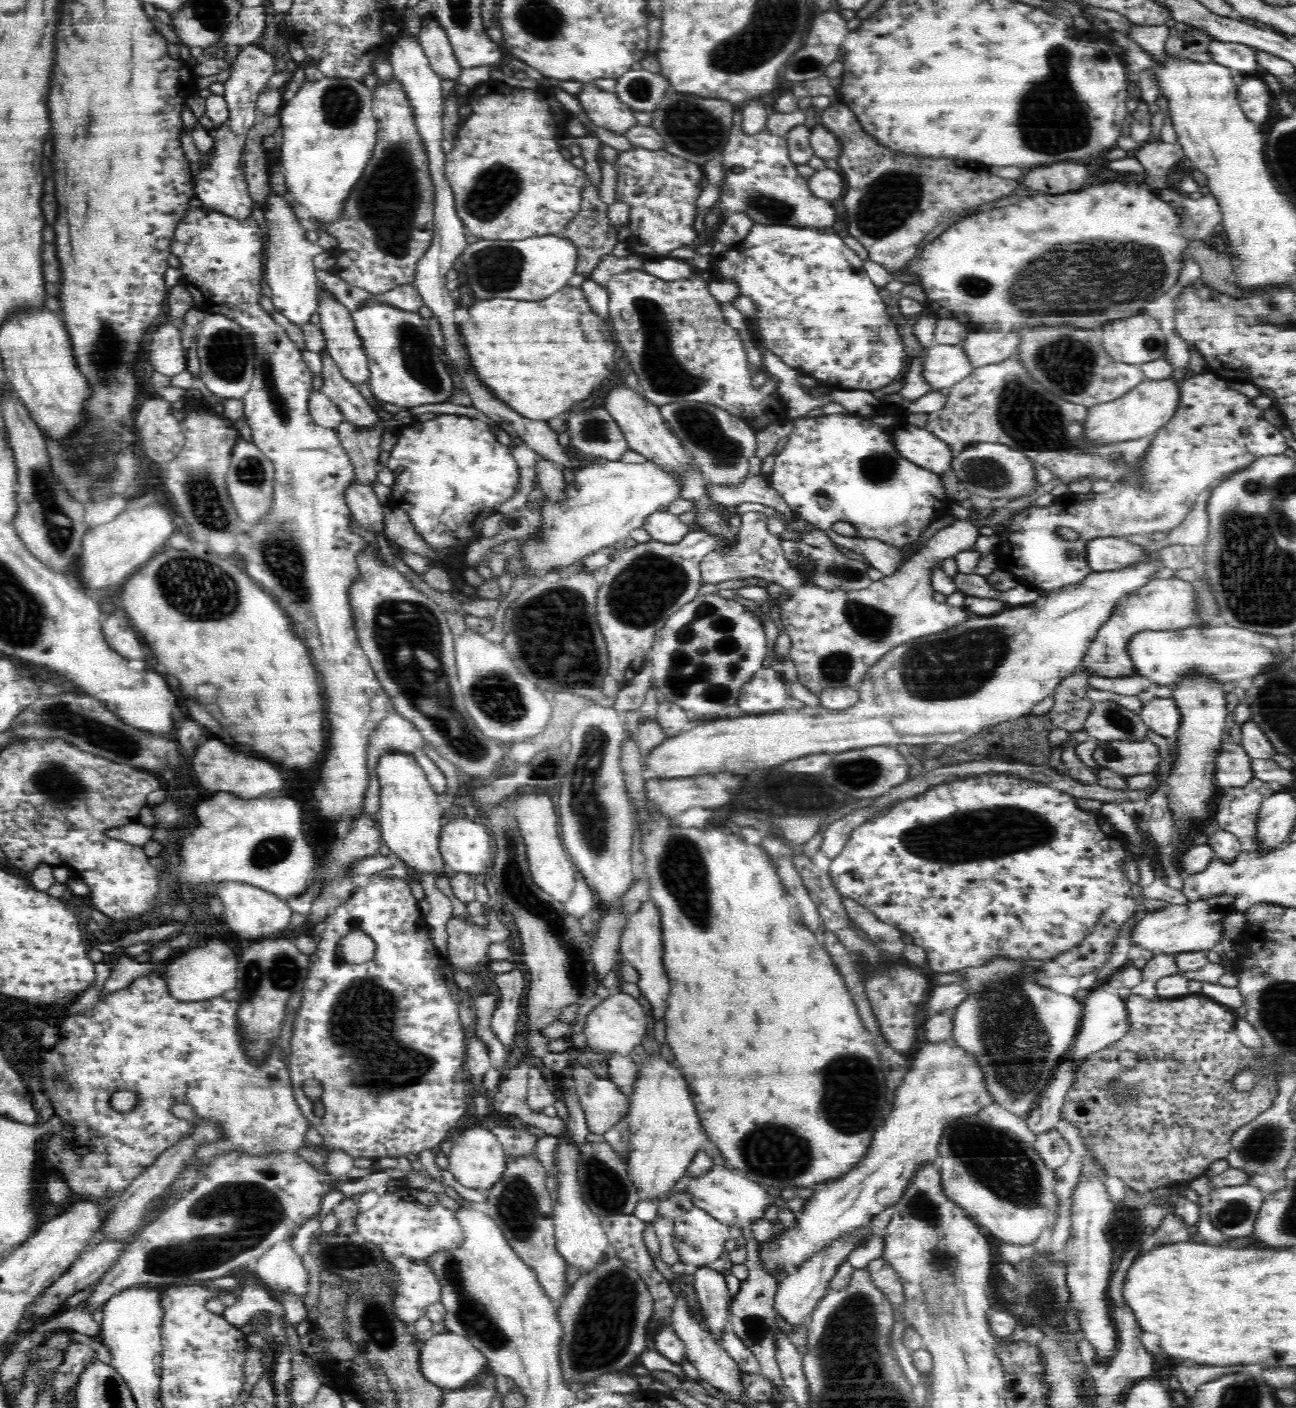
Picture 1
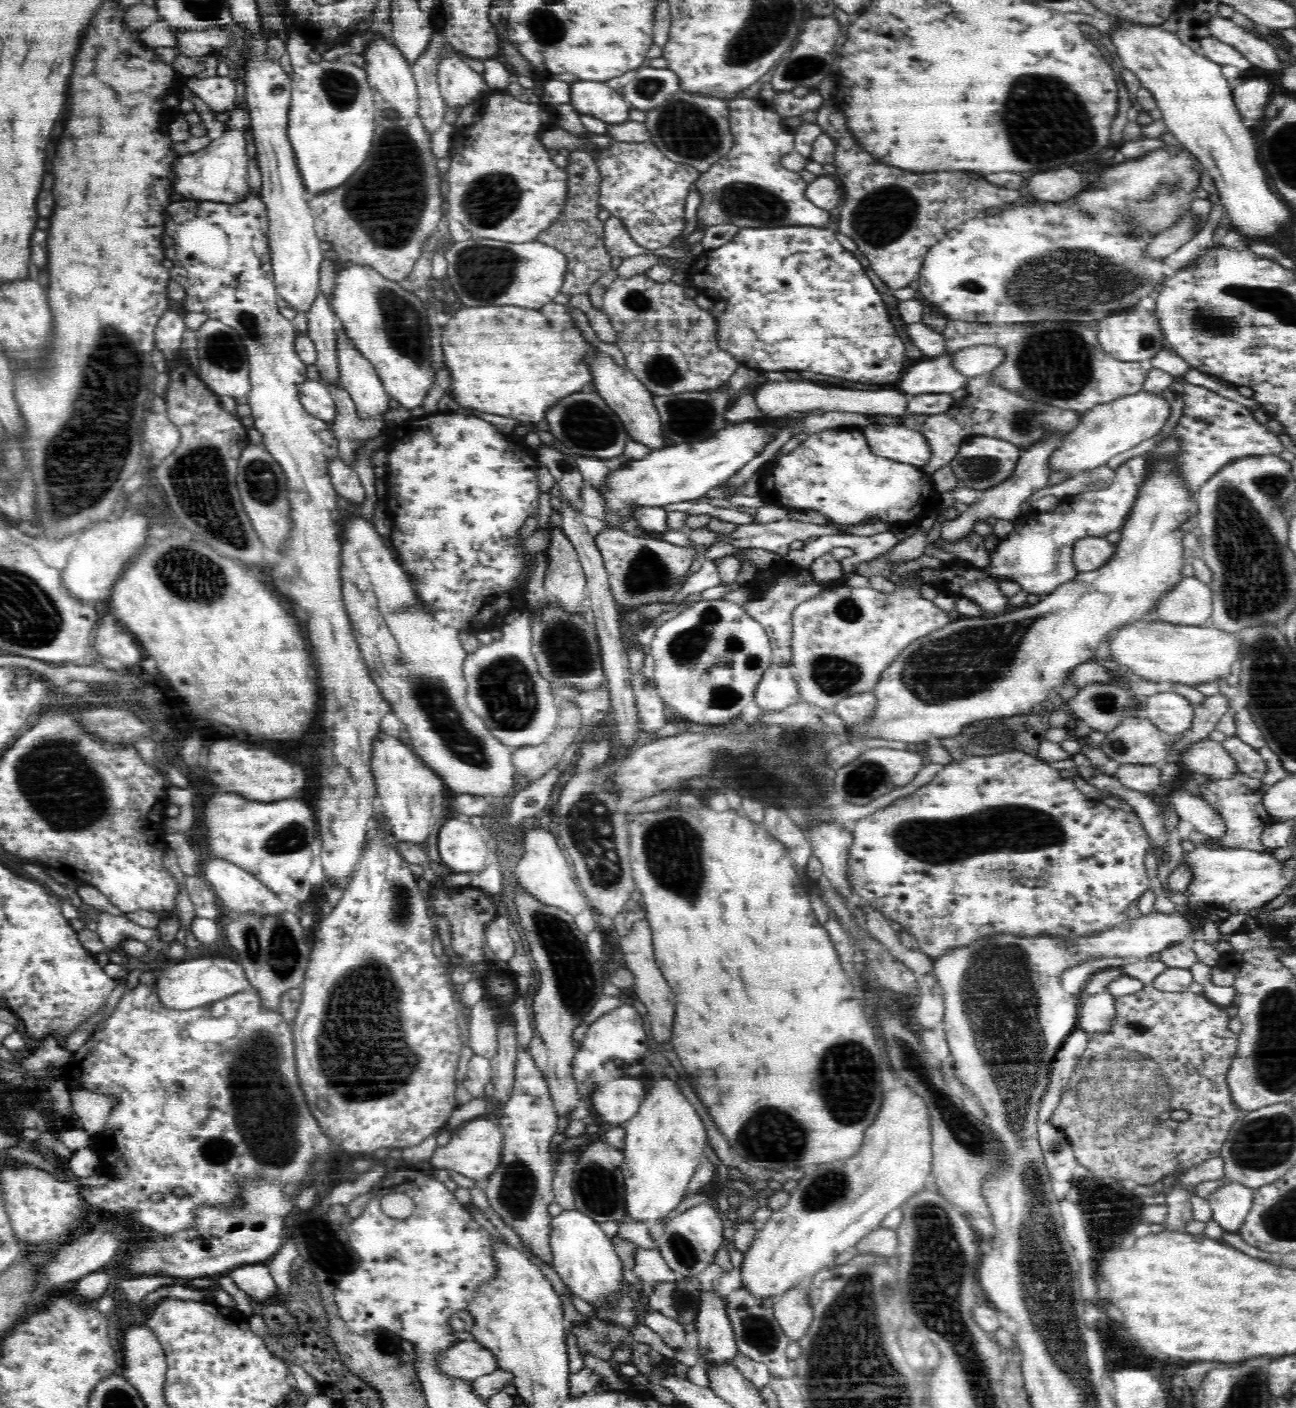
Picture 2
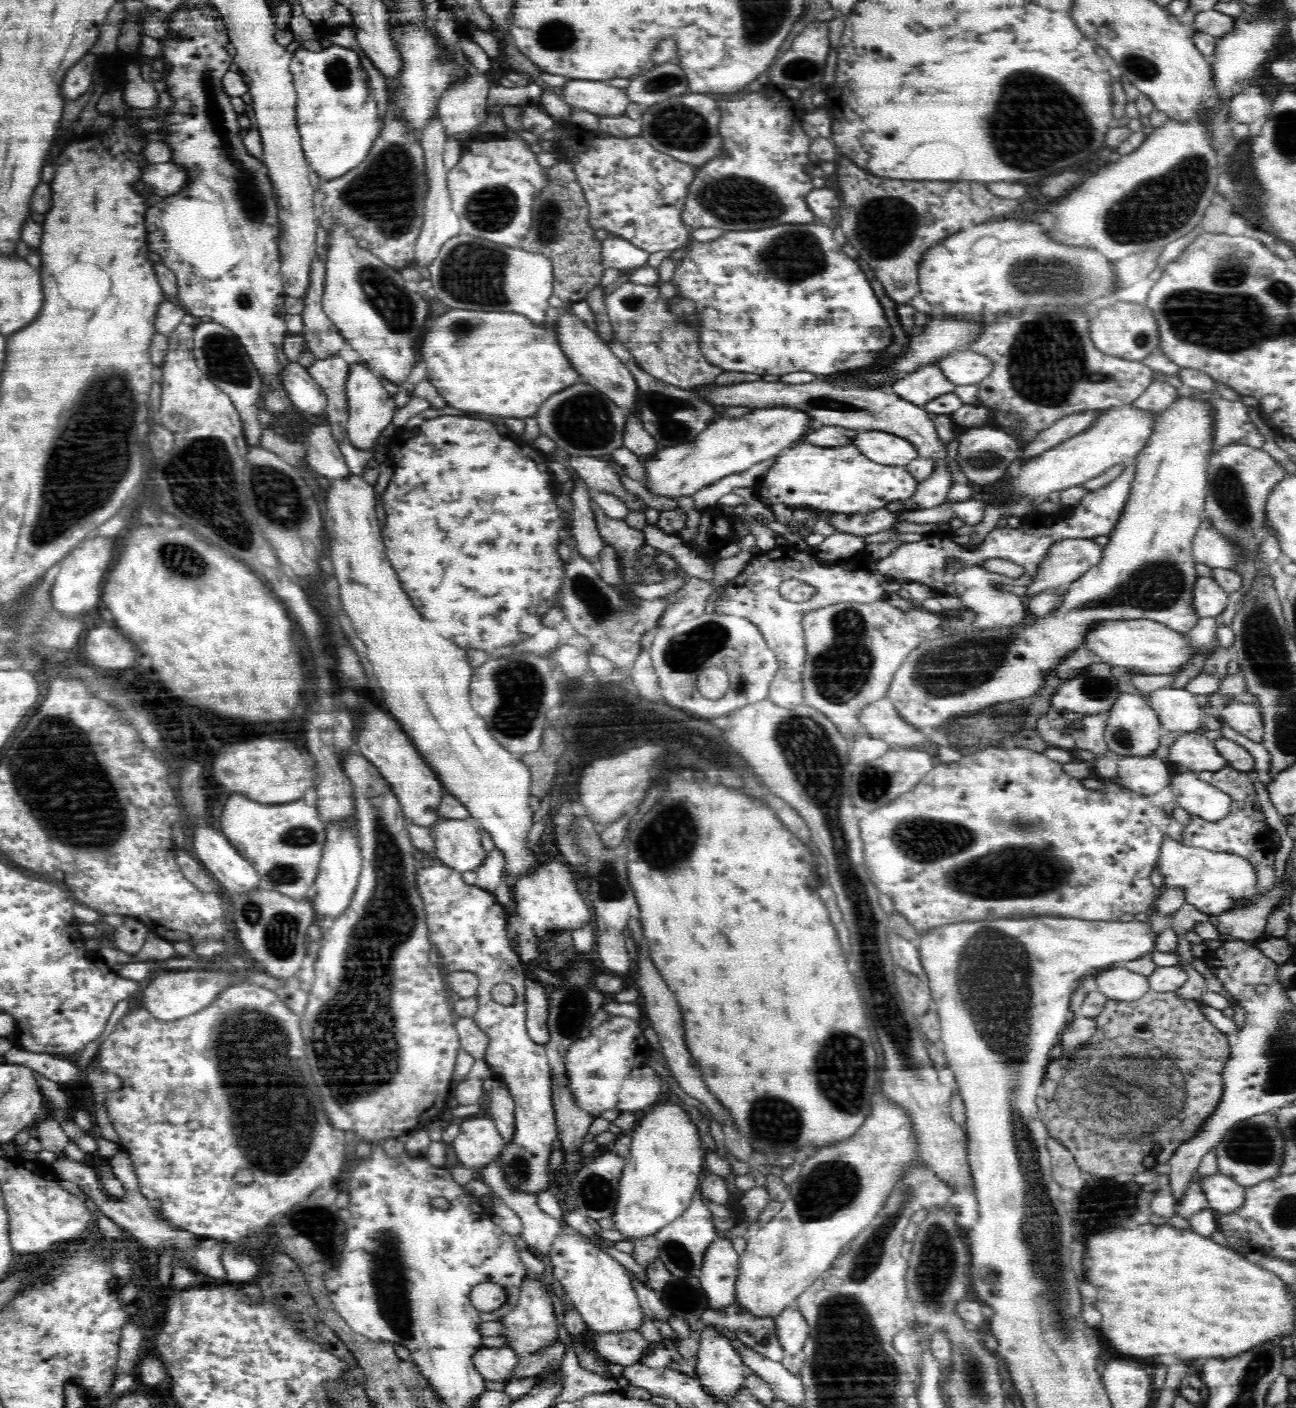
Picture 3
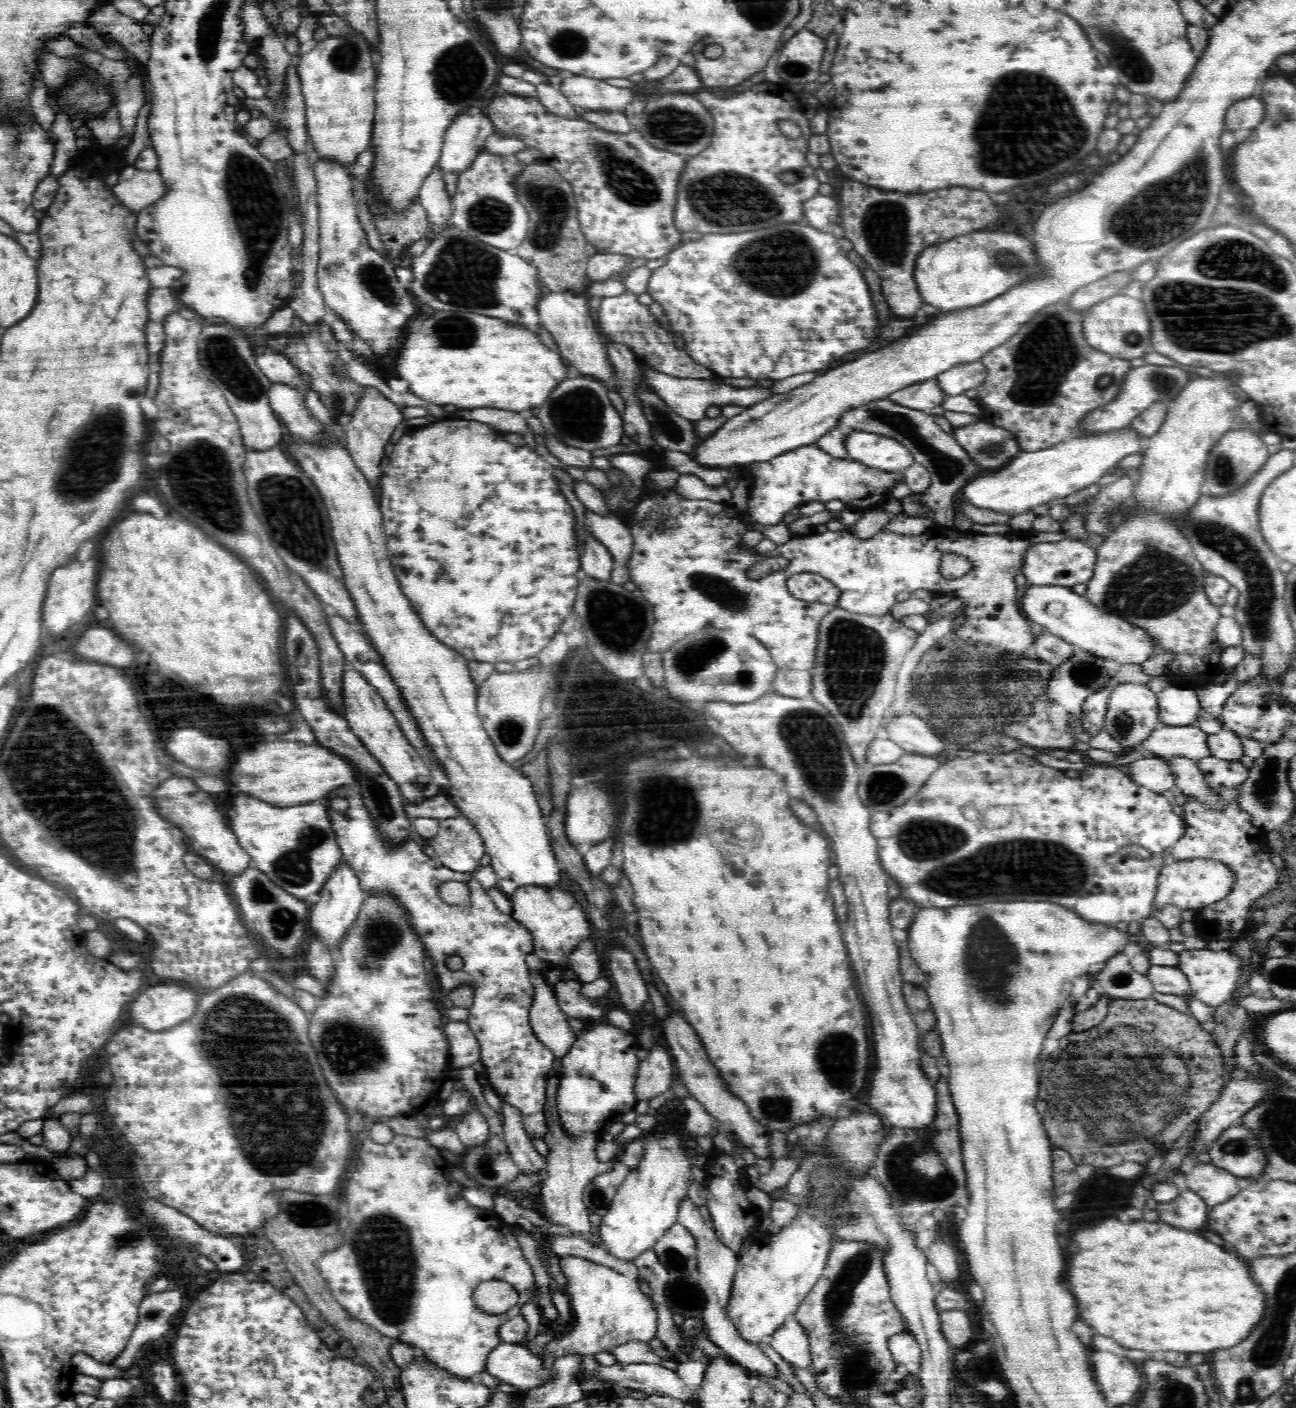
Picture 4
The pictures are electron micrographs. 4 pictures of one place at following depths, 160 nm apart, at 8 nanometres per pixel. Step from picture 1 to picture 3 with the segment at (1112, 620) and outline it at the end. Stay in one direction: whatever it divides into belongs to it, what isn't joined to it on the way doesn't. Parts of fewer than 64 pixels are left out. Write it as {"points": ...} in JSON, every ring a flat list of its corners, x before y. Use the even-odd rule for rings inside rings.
{"points":[[1199,577,1192,590,1192,610,1196,616,1216,617,1228,604,1228,593,1220,587,1214,577]]}

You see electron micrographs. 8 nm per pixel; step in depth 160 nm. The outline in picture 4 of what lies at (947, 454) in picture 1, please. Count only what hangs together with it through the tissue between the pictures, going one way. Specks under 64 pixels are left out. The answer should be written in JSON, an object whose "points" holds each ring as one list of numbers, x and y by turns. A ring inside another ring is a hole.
{"points":[[850,432,844,446,848,458,876,470,903,471,915,462,903,443,872,432]]}

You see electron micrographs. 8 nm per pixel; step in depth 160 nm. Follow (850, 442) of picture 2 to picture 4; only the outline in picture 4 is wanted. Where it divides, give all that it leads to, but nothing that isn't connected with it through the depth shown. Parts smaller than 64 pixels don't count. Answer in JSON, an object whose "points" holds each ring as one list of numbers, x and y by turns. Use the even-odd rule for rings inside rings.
{"points":[[816,443,801,446,779,454,764,462,747,465,747,474,754,477,754,487,749,490,749,501,746,513,757,522,766,526,782,523,784,514,789,514,792,508,800,507,810,500,844,500,852,508,870,508,878,504,890,486,896,480,904,478,903,471,876,470,863,462,852,462,844,458,834,458,824,452]]}

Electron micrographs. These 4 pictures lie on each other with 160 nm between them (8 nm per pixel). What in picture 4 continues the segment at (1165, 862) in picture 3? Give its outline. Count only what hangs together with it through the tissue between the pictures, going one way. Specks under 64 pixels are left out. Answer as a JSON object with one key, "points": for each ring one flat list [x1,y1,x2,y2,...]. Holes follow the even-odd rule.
{"points":[[1205,858,1177,860,1163,866,1158,878,1154,912,1168,905,1176,905,1180,910,1194,909,1196,911,1208,908,1220,902,1234,890,1235,871,1227,863]]}

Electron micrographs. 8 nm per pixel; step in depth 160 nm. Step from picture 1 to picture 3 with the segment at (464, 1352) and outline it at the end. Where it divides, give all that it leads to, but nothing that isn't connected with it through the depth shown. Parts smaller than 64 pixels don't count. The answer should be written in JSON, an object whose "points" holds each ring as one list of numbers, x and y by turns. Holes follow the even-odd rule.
{"points":[[482,1346,473,1354,472,1365,484,1379,506,1384,521,1359,514,1349]]}

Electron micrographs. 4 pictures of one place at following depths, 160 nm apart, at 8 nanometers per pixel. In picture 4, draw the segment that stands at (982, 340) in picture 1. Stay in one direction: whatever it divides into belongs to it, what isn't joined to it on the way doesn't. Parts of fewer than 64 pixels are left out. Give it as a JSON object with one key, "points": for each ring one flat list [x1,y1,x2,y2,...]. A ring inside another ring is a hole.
{"points":[[976,360,976,362,958,364,954,368,950,367,940,372,936,379,945,396,956,396,964,394,971,388,975,389,986,377,986,367,981,360]]}

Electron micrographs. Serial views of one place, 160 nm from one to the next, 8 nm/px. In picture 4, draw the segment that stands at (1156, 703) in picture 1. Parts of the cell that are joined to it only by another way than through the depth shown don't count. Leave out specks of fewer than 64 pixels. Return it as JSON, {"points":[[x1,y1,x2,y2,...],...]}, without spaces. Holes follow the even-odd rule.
{"points":[[1174,683,1167,686,1157,694,1159,720,1161,724,1168,726,1186,726,1192,725,1197,719,1197,716,1201,714,1201,704,1197,697,1197,690,1177,687]]}

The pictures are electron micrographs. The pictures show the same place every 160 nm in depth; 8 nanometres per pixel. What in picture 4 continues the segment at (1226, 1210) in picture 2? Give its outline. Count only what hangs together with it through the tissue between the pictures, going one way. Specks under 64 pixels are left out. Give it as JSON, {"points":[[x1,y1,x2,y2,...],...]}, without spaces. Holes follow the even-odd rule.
{"points":[[1195,1163,1190,1174,1184,1175,1190,1190,1199,1194,1210,1207,1228,1201,1243,1187,1236,1175,1217,1167,1214,1163]]}

